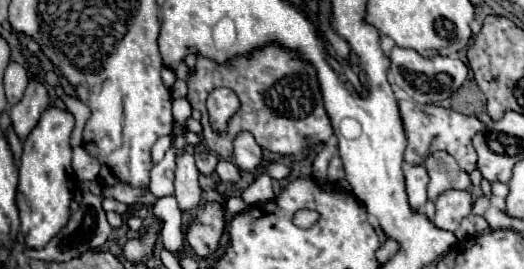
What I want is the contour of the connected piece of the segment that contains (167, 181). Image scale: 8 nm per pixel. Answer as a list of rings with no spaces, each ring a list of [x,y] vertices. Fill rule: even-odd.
[[[172,146],[172,148],[166,152],[166,156],[162,158],[162,162],[154,164],[154,168],[150,170],[150,192],[152,192],[156,198],[172,196],[172,194],[174,194],[176,156],[178,156],[178,150]]]

